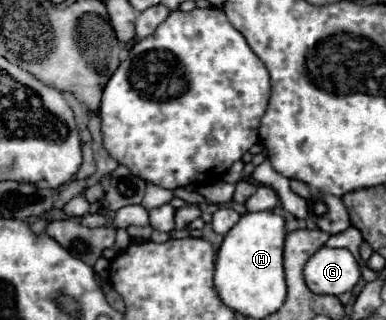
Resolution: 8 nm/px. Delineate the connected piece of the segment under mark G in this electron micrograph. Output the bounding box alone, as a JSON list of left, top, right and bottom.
[305,245,361,295]

